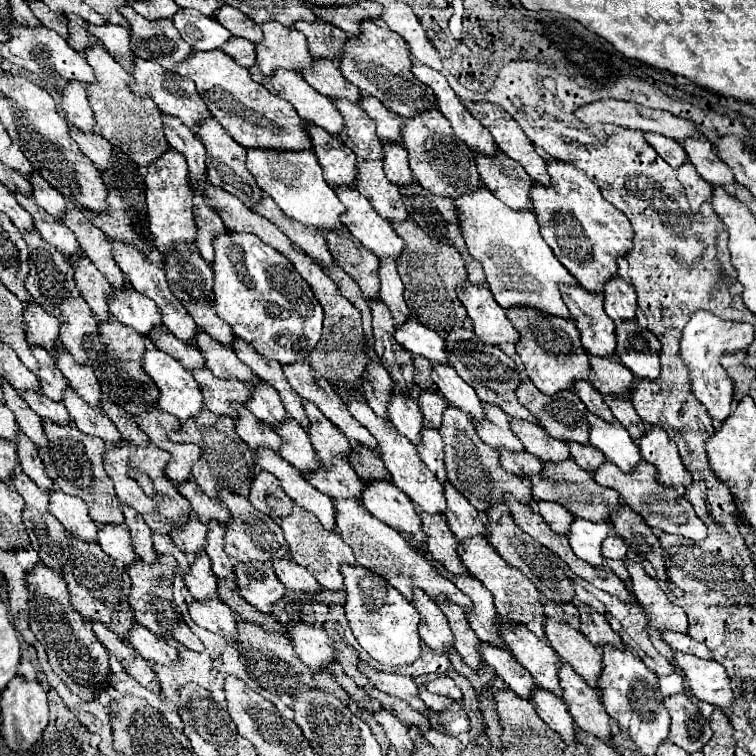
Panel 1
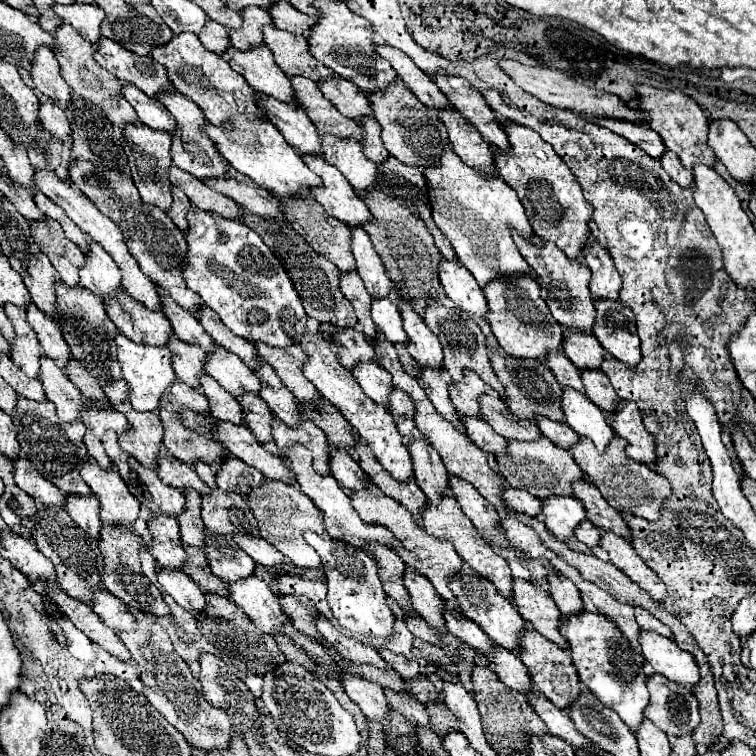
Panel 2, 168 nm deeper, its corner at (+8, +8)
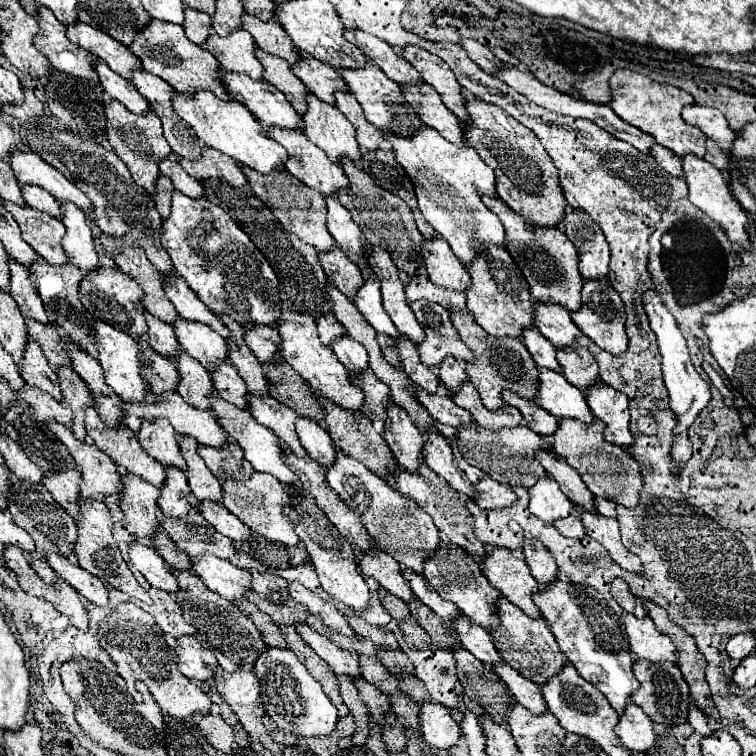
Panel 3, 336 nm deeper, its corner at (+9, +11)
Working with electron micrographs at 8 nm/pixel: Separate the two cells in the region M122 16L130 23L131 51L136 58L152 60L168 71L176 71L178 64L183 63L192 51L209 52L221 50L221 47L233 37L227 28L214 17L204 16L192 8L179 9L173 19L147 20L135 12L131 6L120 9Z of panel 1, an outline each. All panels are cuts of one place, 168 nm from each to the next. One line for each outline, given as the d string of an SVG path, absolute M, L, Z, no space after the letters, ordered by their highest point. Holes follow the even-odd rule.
M131 6L120 9L130 23L131 51L136 58L152 60L168 71L176 71L178 64L190 56L192 49L176 30L173 19L147 20Z
M192 8L179 9L173 18L176 30L181 38L195 52L221 50L221 47L233 37L227 28L214 17L204 16Z

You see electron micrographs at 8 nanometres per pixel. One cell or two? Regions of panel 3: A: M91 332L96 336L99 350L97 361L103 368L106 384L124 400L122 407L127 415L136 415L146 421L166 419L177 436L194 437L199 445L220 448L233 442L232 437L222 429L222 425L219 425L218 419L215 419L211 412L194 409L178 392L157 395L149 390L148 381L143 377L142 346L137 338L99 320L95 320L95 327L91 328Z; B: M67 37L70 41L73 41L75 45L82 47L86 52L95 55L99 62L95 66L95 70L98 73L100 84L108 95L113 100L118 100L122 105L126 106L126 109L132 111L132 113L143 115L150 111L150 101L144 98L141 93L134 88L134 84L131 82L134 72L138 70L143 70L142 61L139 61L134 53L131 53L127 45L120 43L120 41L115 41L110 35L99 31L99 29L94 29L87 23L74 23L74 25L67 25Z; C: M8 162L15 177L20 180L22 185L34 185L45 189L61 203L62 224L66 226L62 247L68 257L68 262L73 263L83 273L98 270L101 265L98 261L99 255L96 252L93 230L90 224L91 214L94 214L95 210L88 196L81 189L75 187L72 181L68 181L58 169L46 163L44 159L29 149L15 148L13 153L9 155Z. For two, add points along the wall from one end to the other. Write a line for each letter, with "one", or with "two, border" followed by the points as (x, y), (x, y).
A: two, border (148, 389), (142, 402), (124, 402)
B: two, border (99, 60), (115, 72), (130, 81)
C: two, border (61, 204), (63, 202), (75, 204), (89, 219)

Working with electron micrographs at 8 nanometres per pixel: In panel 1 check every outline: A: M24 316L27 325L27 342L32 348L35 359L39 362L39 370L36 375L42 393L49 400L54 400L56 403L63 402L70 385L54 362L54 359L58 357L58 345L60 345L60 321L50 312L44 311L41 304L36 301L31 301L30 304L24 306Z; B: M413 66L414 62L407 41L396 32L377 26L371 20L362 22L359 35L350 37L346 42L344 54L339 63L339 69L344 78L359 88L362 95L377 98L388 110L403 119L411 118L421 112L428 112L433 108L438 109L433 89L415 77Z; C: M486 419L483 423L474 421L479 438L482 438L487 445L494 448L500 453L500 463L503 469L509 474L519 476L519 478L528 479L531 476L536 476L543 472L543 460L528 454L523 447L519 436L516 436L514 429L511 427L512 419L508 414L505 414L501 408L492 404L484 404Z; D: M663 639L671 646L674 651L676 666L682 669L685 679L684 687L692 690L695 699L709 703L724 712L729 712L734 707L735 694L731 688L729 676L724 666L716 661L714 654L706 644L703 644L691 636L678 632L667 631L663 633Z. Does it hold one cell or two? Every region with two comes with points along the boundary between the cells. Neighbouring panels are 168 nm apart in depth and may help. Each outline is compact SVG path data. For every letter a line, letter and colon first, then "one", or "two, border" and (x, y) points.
A: two, border (30, 346), (42, 347), (53, 359)
B: one
C: two, border (498, 451), (501, 448), (514, 453), (524, 451)
D: two, border (674, 651), (691, 653), (696, 657), (712, 658)

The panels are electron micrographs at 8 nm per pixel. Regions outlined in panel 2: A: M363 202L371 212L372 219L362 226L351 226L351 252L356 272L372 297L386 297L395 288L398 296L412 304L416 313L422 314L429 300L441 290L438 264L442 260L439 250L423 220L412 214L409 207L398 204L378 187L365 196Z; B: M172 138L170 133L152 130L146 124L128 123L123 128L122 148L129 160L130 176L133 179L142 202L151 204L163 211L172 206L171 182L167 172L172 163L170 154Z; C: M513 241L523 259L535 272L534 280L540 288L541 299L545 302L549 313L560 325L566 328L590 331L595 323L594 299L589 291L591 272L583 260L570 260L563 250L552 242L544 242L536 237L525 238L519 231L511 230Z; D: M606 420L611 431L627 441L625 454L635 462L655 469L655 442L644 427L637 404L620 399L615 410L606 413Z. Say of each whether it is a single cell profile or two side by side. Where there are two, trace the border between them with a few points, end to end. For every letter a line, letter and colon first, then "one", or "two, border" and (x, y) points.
A: two, border (362, 226), (379, 257), (395, 287)
B: one
C: one
D: one

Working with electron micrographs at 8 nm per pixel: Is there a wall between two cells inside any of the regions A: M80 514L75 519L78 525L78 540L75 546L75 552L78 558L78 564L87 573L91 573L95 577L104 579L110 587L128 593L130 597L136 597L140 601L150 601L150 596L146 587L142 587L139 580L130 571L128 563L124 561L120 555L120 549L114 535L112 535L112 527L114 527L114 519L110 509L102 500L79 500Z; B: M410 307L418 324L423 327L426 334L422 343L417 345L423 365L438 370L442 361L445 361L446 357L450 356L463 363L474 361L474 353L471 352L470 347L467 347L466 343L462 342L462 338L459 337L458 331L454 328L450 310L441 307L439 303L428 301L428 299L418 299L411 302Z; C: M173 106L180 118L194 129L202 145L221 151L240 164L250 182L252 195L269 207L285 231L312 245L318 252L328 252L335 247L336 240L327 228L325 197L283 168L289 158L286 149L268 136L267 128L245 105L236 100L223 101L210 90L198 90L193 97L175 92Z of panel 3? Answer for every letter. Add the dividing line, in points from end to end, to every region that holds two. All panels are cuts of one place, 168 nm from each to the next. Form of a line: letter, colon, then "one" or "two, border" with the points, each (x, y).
A: one
B: one
C: two, border (243, 168), (253, 168), (262, 173), (282, 168)

